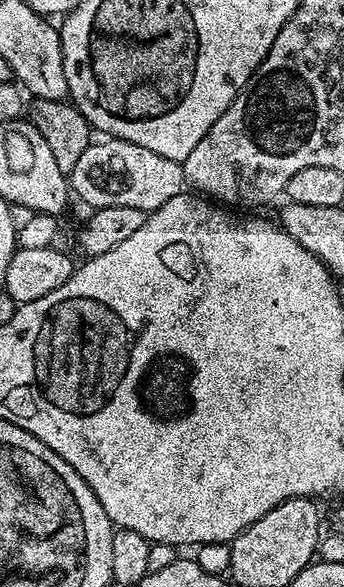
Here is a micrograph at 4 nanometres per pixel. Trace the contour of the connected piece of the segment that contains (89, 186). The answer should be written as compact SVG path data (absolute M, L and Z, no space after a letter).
M111 137L101 138L88 144L86 153L78 165L70 172L70 187L84 203L89 203L89 208L99 209L102 207L113 207L114 205L127 205L130 209L142 209L146 213L156 211L170 197L178 197L185 194L186 184L184 181L184 165L179 159L162 157L162 153L154 153L154 149L142 149L142 145L134 145L125 139L113 139Z

